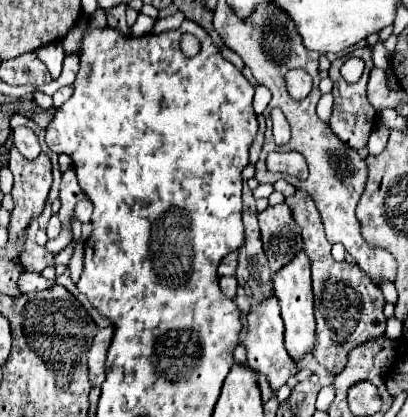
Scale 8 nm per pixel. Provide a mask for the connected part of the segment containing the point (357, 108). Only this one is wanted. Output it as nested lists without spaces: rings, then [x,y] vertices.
[[[359,48],[355,50],[355,56],[365,60],[365,72],[359,82],[349,84],[343,80],[339,68],[343,60],[331,62],[329,68],[329,78],[333,80],[333,96],[335,96],[335,106],[333,106],[333,116],[331,116],[331,130],[333,134],[345,142],[345,116],[375,116],[375,108],[367,100],[367,80],[369,72],[373,68],[373,58],[371,58],[371,48]]]

